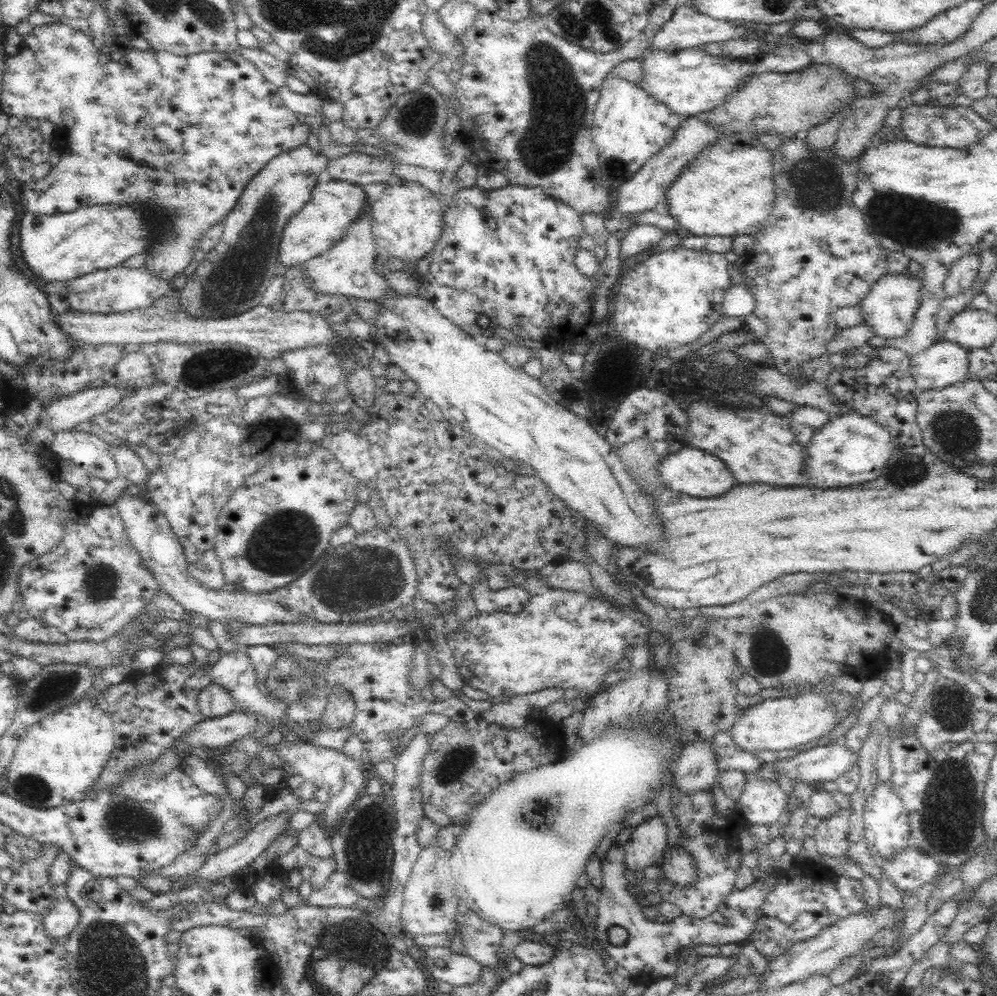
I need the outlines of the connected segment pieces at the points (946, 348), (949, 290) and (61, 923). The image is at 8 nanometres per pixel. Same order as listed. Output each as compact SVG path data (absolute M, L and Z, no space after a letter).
M944 340L910 355L909 372L915 380L917 392L947 388L952 384L968 380L969 352L970 350L962 345Z
M972 254L956 260L943 284L945 296L952 298L952 296L958 296L958 294L971 289L977 280L980 263L980 257Z
M60 899L43 914L45 932L60 940L70 935L80 923L80 910L69 899Z

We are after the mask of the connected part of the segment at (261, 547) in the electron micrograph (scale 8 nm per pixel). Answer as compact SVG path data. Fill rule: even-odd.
M317 444L316 447L310 447L310 452L306 452L306 456L299 458L295 454L287 454L280 452L274 454L272 460L268 464L264 464L262 468L258 468L257 472L244 477L242 484L231 492L230 498L222 505L217 516L218 530L216 530L216 538L214 538L213 551L220 563L223 581L230 588L237 591L244 591L250 593L268 592L275 588L282 588L285 584L293 581L297 576L306 572L314 561L319 559L319 556L330 550L329 542L332 538L332 532L344 524L349 522L349 514L352 507L358 502L356 498L356 485L360 484L357 478L345 472L342 464L333 456L333 453L326 447Z

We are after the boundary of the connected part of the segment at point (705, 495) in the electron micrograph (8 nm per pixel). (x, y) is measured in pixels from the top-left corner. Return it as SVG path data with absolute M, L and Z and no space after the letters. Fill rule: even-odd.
M683 446L679 452L662 457L661 460L658 473L662 488L693 496L697 500L708 500L710 497L720 496L734 486L734 480L724 463L716 459L716 456L708 455L702 450Z

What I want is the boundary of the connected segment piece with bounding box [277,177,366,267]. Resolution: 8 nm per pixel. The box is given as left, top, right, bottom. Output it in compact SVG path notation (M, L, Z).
M322 177L312 188L312 194L302 208L286 221L278 247L279 265L293 267L308 262L311 258L328 250L344 234L348 223L358 216L366 196L362 186Z

